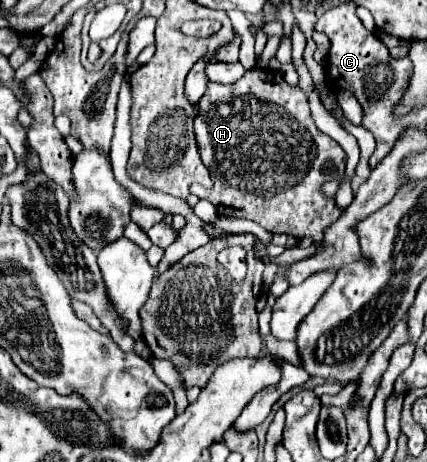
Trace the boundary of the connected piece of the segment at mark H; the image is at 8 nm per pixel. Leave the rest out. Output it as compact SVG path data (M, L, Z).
M253 67L237 83L209 83L197 103L195 137L201 161L215 183L207 193L207 201L215 205L217 215L245 217L271 233L287 233L297 239L309 235L313 241L323 239L323 231L341 217L343 209L335 205L335 199L327 199L321 187L345 173L345 151L337 141L317 129L305 93L289 85L281 71Z

